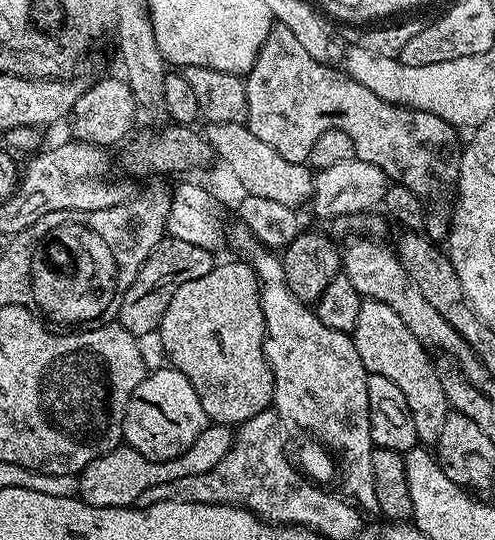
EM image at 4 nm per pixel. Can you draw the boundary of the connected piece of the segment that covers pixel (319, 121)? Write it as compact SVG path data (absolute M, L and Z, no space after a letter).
M275 23L268 38L264 38L256 62L244 79L248 94L245 125L260 142L272 146L280 158L306 164L316 138L320 138L324 130L344 130L344 134L352 138L357 159L380 166L387 181L408 186L426 205L425 235L435 242L449 237L458 167L462 161L459 129L431 112L384 102L384 98L372 94L368 86L360 86L360 82L347 76L341 68L316 62L296 39L296 34L280 23Z

